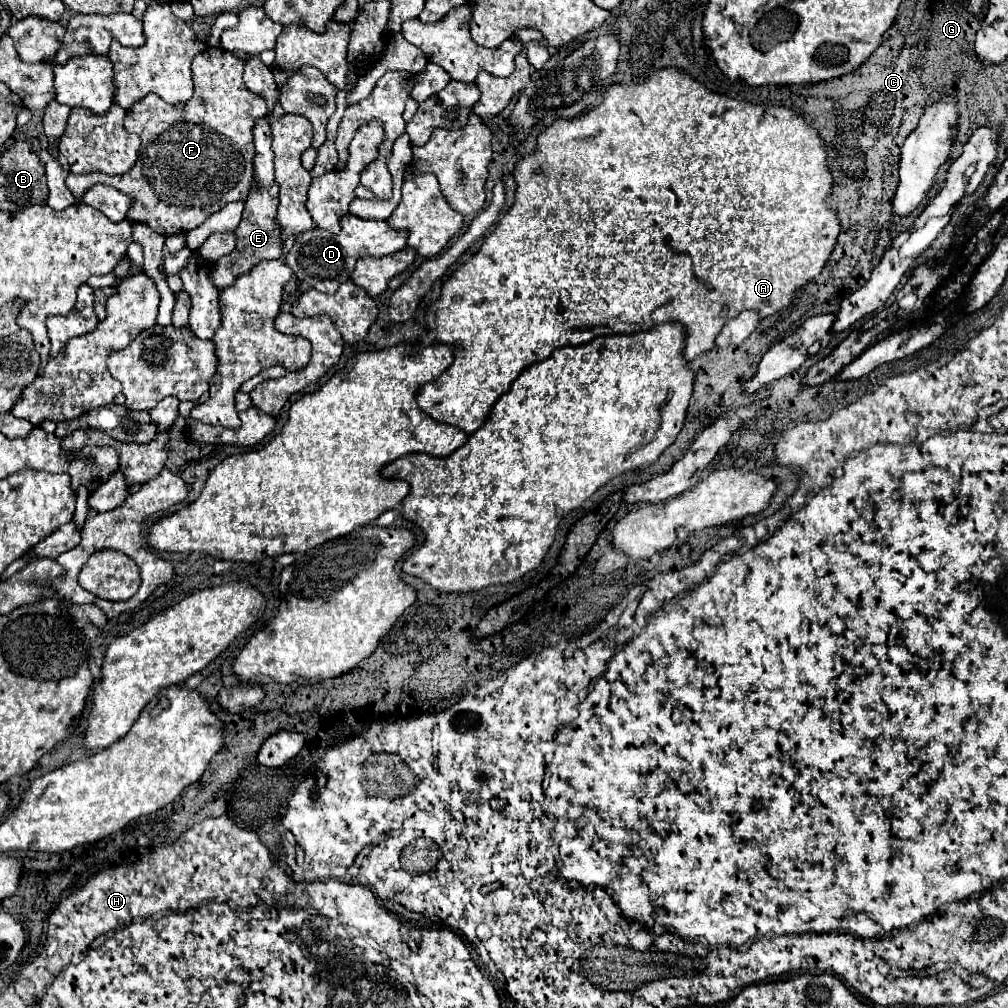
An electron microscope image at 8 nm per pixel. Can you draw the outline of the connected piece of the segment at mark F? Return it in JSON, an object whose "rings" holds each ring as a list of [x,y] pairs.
{"rings":[[[206,48],[192,62],[194,94],[186,104],[166,104],[160,96],[148,94],[138,104],[134,104],[124,118],[124,128],[142,138],[138,150],[138,160],[134,168],[122,176],[102,176],[102,174],[68,174],[66,186],[80,200],[80,196],[94,184],[108,184],[124,194],[134,196],[134,206],[128,210],[128,220],[144,222],[162,236],[186,234],[204,222],[210,214],[218,212],[222,206],[234,200],[246,200],[252,188],[252,128],[260,116],[266,116],[268,106],[262,96],[250,92],[244,86],[242,72],[244,62],[232,52],[222,48]]]}

